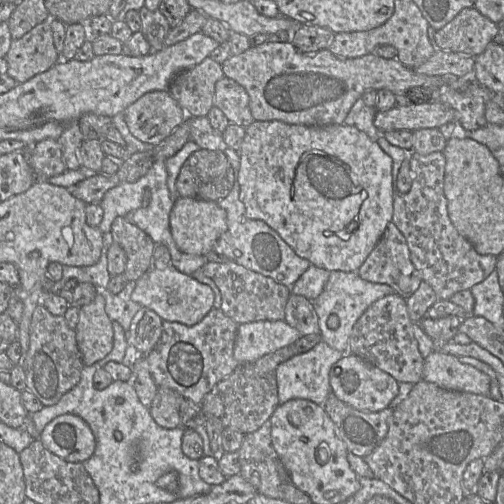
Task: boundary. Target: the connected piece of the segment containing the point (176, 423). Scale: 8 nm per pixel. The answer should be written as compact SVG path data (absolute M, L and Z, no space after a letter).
M158 387L149 408L155 422L165 429L181 427L180 404L185 398L174 390Z

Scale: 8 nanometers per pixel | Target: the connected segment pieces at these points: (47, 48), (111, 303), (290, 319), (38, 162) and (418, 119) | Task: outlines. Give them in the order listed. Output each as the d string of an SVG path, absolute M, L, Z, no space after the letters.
M51 20L36 25L19 39L14 39L6 55L8 74L24 83L45 72L61 60L56 50Z
M128 281L125 288L118 294L102 291L105 297L105 311L111 321L118 322L128 332L135 314L143 307L131 299L136 281Z
M290 295L285 308L285 321L302 336L320 333L317 313L312 302L304 296Z
M47 138L32 145L28 151L28 160L37 179L48 180L66 170L57 139Z
M432 102L393 107L387 111L377 111L374 125L381 132L394 130L415 131L423 128L439 128L446 123L455 121L454 109L440 102Z

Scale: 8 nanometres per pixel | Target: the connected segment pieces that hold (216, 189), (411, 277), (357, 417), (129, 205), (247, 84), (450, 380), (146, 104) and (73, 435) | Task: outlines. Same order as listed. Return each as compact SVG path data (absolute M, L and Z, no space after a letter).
M199 149L182 165L176 180L179 196L219 201L233 188L234 170L221 150Z
M392 221L357 274L366 281L391 286L405 300L422 281L421 273L411 262L407 241Z
M331 391L323 405L348 453L364 458L385 438L393 408L378 412L360 411L338 399Z
M157 160L149 171L136 182L121 183L109 189L103 196L100 205L103 209L103 219L99 229L103 234L111 233L112 223L117 217L124 217L134 212L134 224L147 233L155 244L164 244L171 254L171 265L180 272L192 275L205 265L208 260L204 255L191 255L181 252L176 246L170 229L170 213L175 199L167 186L167 169L164 160Z
M268 41L251 46L241 54L231 55L221 65L224 75L235 80L247 91L255 120L278 120L305 126L343 124L353 104L368 90L388 89L398 95L413 87L438 88L447 80L460 79L452 74L418 74L396 58L385 59L376 54L342 58L329 49L302 53L292 42Z
M437 348L424 358L422 380L450 391L468 392L482 396L490 394L488 375L469 364L461 363L457 356L437 351Z
M168 90L145 93L123 115L132 135L152 145L162 142L188 117Z
M64 414L49 422L40 440L44 447L71 463L83 463L95 451L95 437L89 425L79 416Z

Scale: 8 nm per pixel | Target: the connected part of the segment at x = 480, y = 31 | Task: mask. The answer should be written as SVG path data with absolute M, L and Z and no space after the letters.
M474 7L462 9L453 20L436 31L436 49L476 57L497 35L497 23Z

